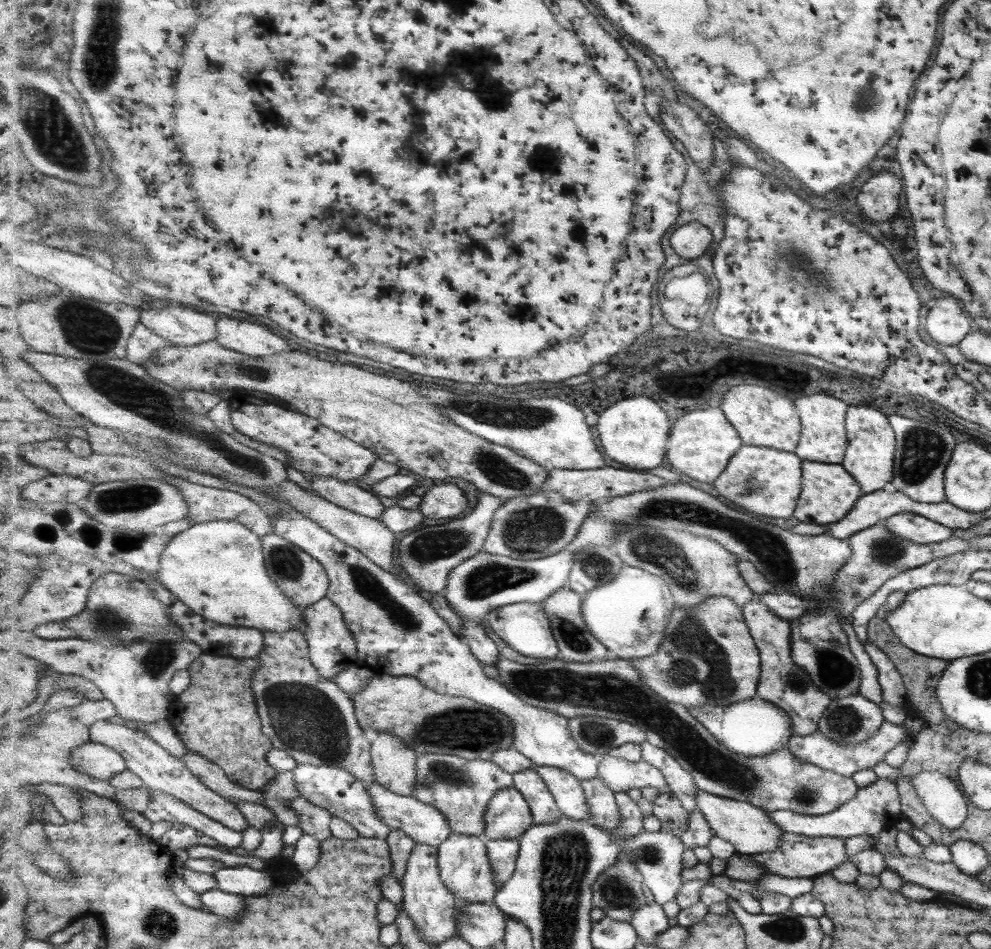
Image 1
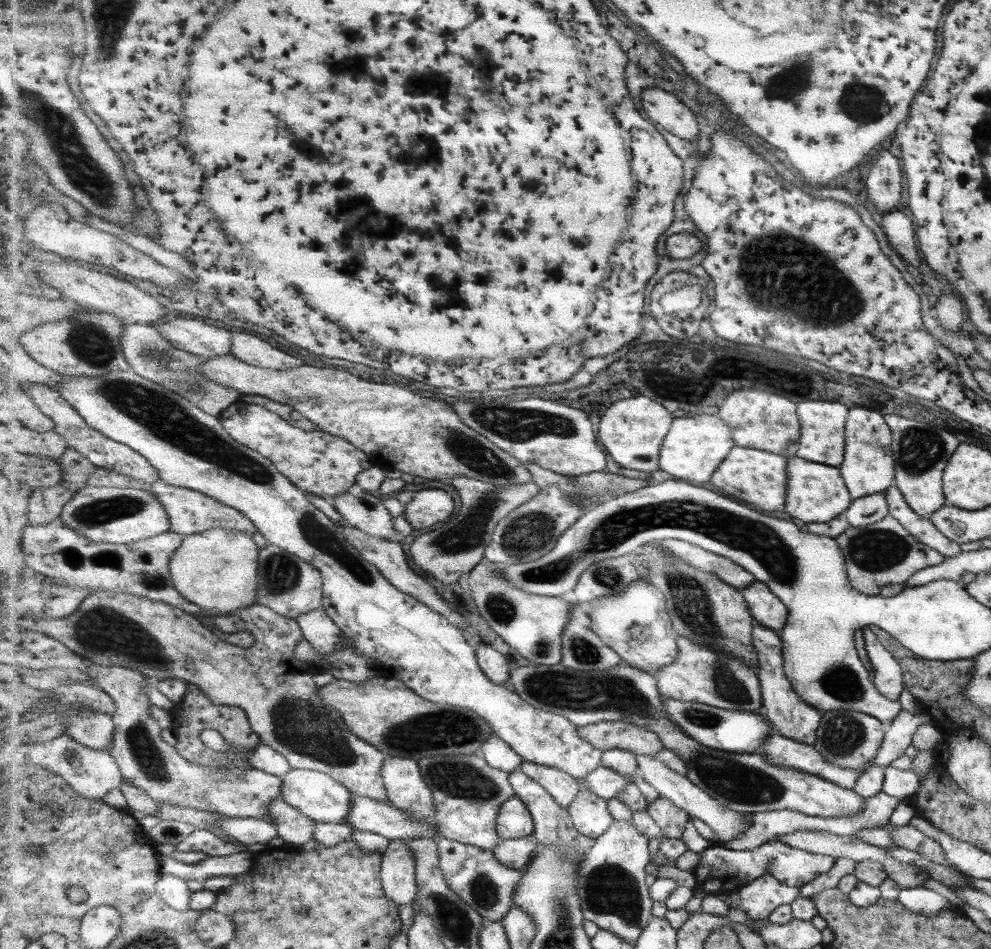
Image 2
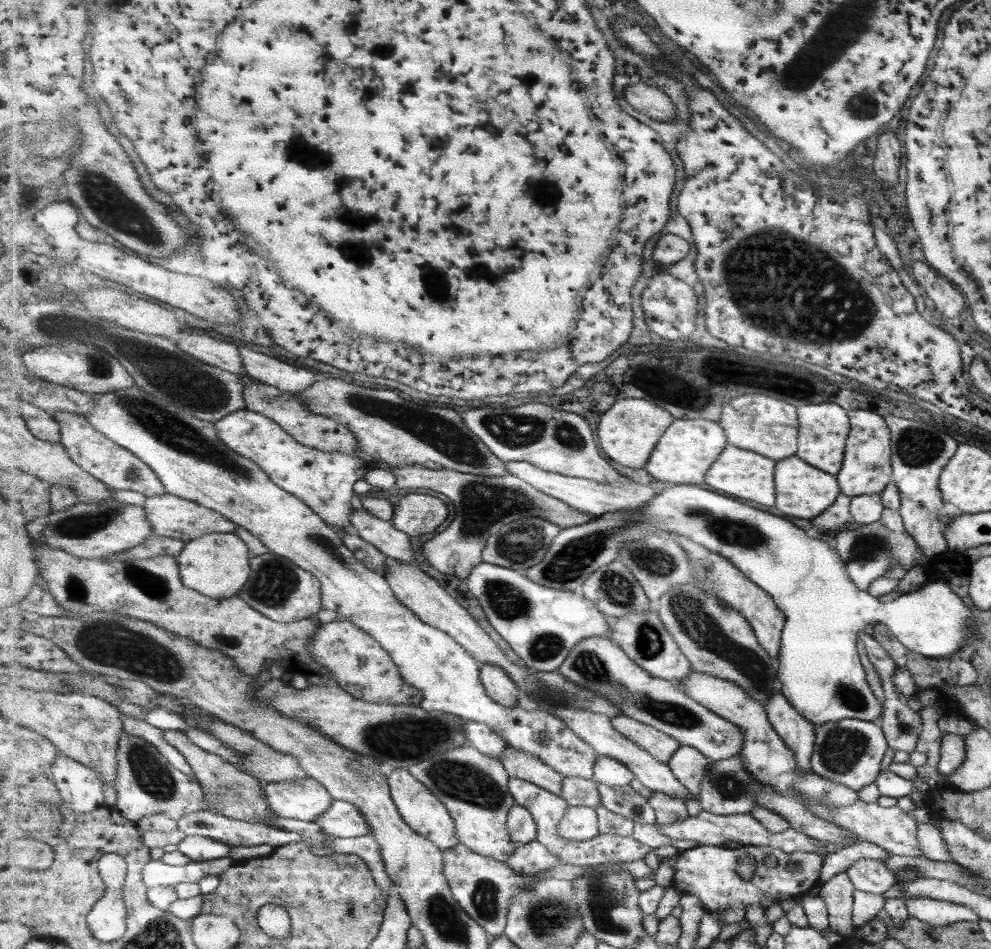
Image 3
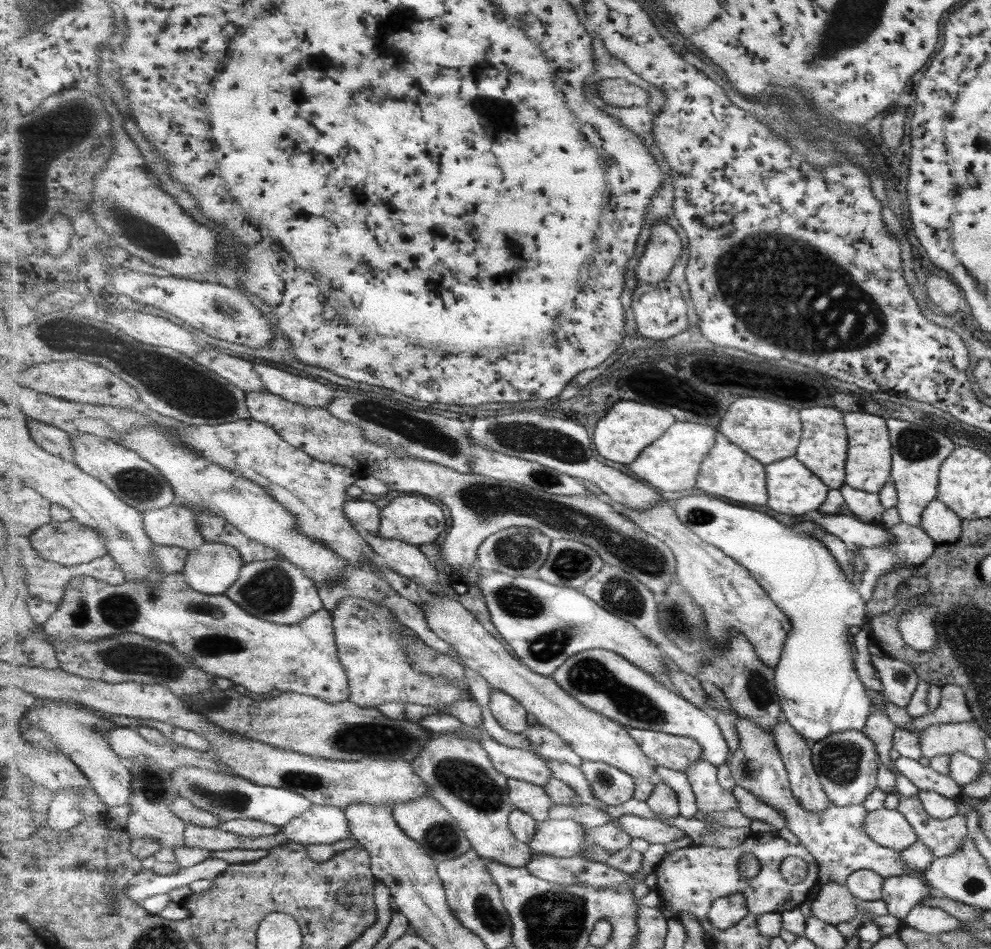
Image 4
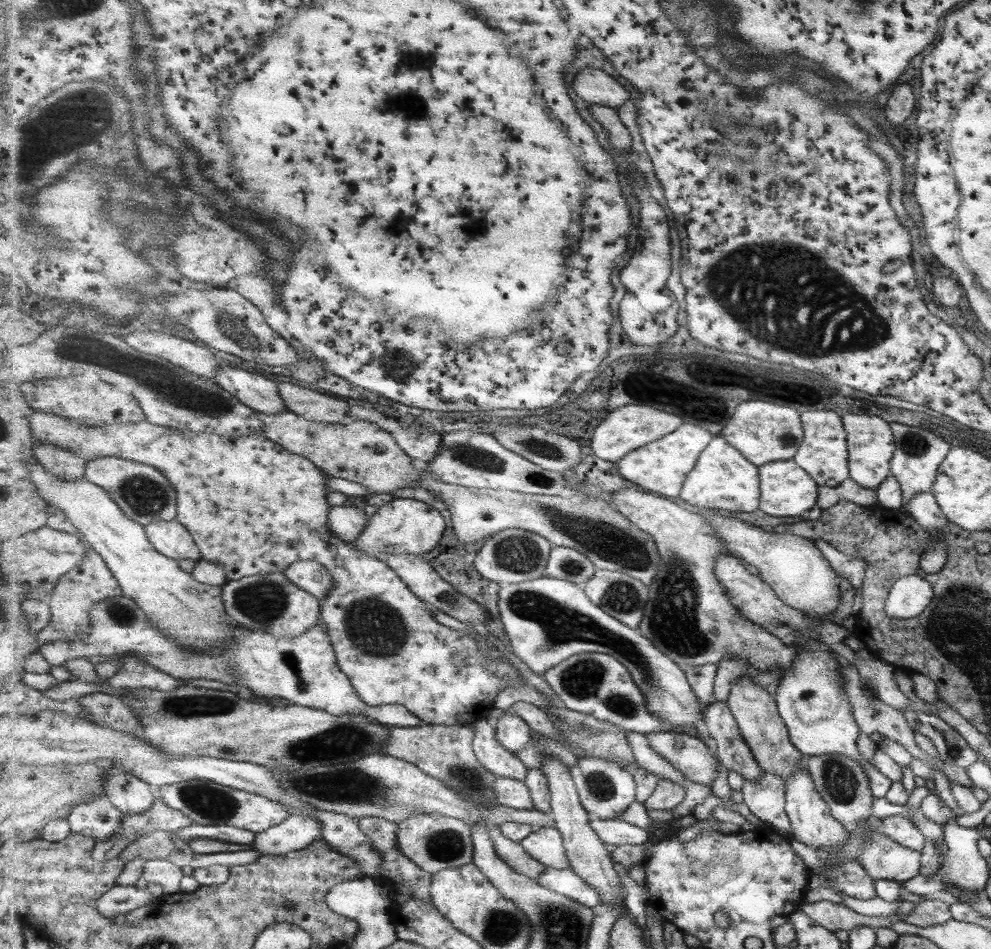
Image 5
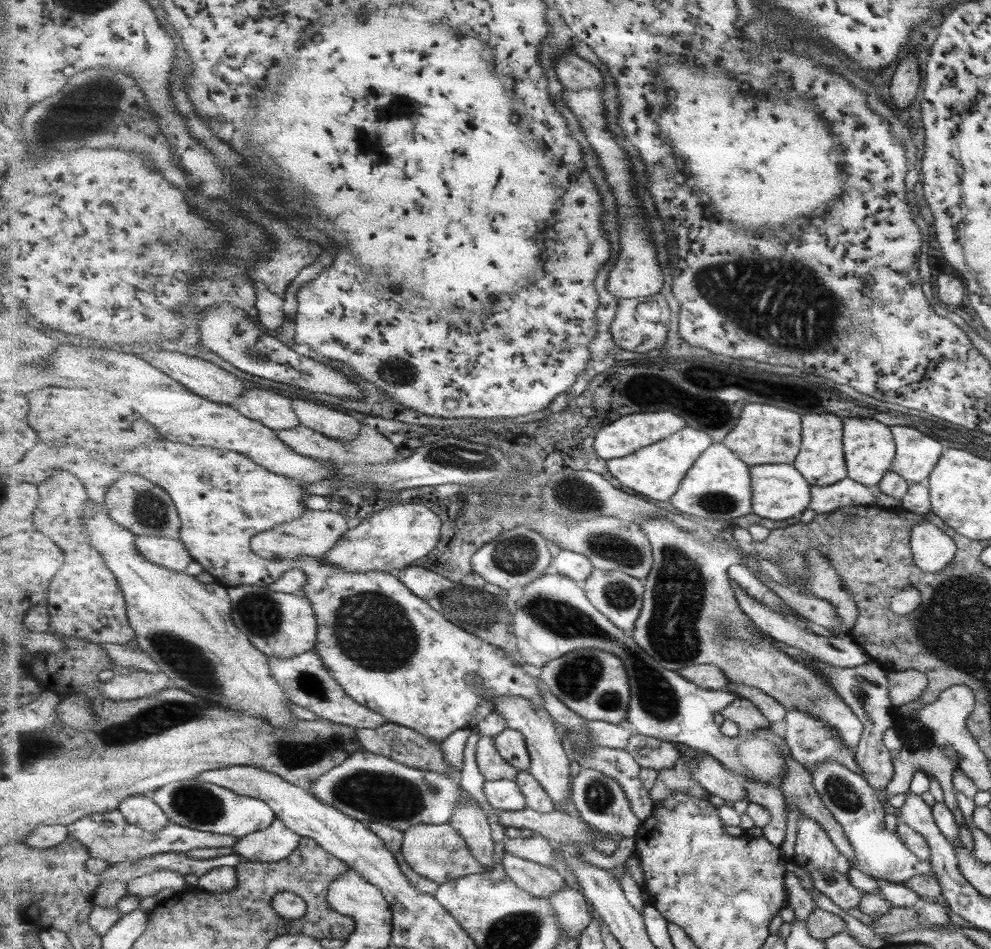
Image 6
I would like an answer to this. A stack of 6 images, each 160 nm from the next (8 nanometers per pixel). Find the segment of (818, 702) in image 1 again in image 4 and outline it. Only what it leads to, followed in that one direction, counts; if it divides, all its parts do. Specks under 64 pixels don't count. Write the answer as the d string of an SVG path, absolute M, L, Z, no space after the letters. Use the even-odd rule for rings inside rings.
M784 717L778 722L773 735L790 773L791 788L799 805L811 813L825 811L829 800L823 793L822 783L810 759L808 741L799 736L795 727Z

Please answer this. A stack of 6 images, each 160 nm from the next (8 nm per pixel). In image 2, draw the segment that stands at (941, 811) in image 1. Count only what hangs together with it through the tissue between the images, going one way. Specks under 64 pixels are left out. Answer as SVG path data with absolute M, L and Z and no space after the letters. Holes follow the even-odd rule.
M889 764L884 768L884 779L880 792L900 800L906 799L917 792L921 781L922 776L911 769L901 770Z

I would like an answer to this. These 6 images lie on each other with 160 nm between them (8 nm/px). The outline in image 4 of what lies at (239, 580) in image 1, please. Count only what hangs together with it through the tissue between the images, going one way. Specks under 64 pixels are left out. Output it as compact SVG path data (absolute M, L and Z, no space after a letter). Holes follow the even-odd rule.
M205 542L197 550L189 551L183 574L191 588L205 595L226 594L237 582L244 567L238 548L220 542Z

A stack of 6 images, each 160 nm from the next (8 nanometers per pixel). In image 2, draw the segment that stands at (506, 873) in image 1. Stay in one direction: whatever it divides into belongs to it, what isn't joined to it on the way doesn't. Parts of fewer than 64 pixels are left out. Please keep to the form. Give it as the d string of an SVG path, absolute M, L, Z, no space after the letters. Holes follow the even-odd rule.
M532 837L521 839L499 838L499 844L493 850L495 857L507 868L524 871L533 861L539 844Z

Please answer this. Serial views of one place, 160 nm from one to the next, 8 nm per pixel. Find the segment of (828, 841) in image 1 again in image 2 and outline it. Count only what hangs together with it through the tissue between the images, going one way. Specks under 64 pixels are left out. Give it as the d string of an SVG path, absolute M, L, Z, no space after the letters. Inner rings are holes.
M777 840L769 841L753 850L731 850L729 848L715 848L711 846L699 853L701 862L693 870L697 875L699 887L709 894L739 890L746 884L751 884L766 872L775 876L787 886L803 886L819 874L831 869L835 858L823 854L813 854L804 850L795 849Z

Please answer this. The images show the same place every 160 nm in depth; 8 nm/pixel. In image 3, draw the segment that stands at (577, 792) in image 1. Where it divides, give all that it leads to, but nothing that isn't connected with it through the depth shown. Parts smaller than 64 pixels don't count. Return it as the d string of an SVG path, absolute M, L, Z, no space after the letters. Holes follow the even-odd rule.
M509 745L500 758L511 777L531 781L547 789L548 792L562 796L565 776L557 769L545 764L538 756L523 753Z

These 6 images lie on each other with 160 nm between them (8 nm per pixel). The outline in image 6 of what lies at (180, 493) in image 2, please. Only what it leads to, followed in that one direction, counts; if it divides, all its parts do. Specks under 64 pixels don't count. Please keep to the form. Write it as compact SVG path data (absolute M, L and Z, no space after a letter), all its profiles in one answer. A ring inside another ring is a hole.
M136 535L135 544L147 560L177 572L186 572L194 560L181 538Z

